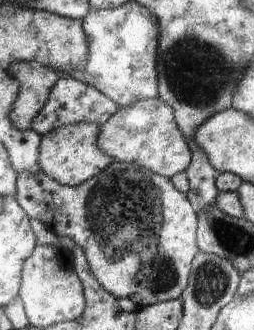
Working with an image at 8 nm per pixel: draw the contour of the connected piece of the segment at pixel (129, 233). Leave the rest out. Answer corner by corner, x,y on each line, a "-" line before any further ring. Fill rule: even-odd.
114,160
112,165
87,182
69,187
51,179
44,171
21,171
17,179
17,199
28,217
37,219
45,229
76,243
88,259
92,274
111,295
127,297
138,307
181,298
188,287
192,262
200,252
196,242
199,214
188,196
170,178
160,176
136,163

